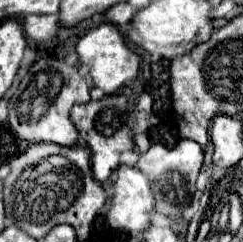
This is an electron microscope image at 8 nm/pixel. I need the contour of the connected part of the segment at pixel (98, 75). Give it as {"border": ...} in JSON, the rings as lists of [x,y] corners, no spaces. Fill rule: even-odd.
{"border":[[[103,23],[87,31],[77,43],[77,55],[81,63],[89,65],[89,75],[93,77],[95,87],[103,89],[107,95],[113,95],[115,91],[125,87],[129,81],[137,77],[137,71],[139,71],[139,57],[125,45],[123,35],[111,23]]]}

